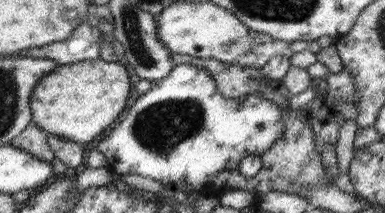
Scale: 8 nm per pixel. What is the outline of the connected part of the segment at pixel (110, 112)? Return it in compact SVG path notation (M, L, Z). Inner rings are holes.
M88 60L58 65L40 79L30 99L32 123L49 135L80 143L92 142L108 126L116 122L130 94L130 78L126 68L117 62Z

